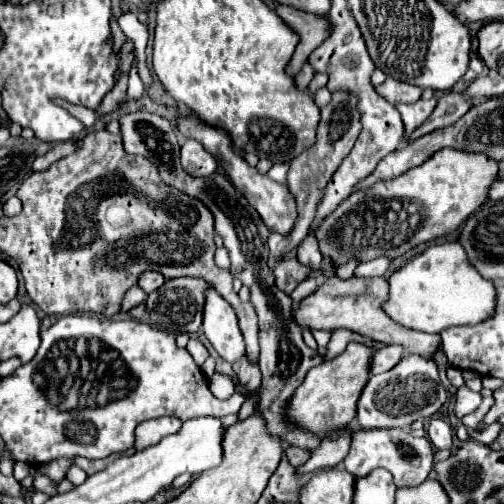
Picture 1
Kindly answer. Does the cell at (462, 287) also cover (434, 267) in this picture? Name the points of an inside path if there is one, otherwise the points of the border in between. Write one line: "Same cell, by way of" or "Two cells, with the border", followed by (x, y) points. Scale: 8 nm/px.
Same cell, by way of (458, 288)

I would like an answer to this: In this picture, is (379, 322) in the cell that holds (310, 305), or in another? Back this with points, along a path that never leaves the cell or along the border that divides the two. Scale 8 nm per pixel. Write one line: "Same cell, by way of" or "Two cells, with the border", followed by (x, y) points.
Same cell, by way of (345, 308)

